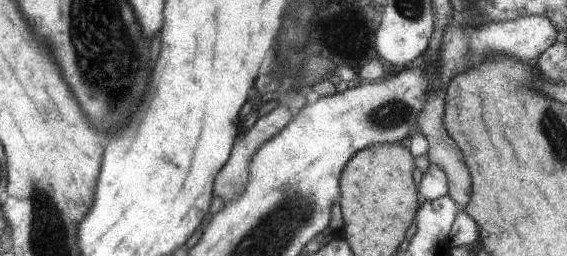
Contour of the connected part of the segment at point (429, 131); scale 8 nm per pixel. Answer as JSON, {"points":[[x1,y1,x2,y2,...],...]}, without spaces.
{"points":[[435,87,435,91,431,91,431,95,427,95,427,103,423,105,423,109,419,111,419,117,417,118,417,127,419,127,420,133,427,140,427,159,433,165,437,165,443,169,443,173,447,175,447,181,449,181,449,193,447,195,459,205,459,207,465,207,467,205,467,199,469,199,469,175,467,175,467,169,463,165,463,155,459,151,459,147,453,143,453,139,445,133,443,129,443,123,441,123,441,113,443,113,443,95,445,95,445,87]]}

